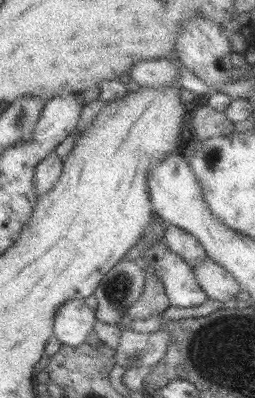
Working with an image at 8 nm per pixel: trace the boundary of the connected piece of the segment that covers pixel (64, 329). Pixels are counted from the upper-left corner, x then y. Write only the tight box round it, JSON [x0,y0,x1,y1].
[52,299,95,347]

